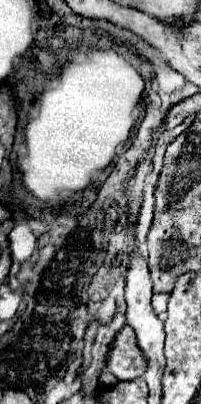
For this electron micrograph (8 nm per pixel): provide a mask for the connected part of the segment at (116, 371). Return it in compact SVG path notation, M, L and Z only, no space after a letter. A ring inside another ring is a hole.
M125 326L117 334L107 358L107 370L117 380L127 380L127 382L139 378L145 372L145 358L141 354L141 348L137 346L131 326Z

